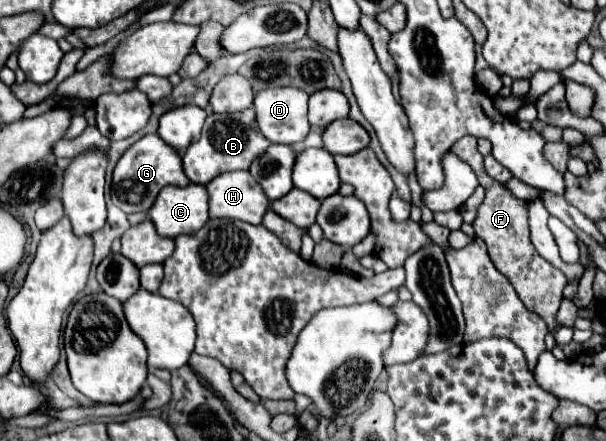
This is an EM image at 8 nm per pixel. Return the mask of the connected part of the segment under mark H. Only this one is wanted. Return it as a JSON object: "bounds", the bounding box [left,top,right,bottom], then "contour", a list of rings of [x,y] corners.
{"bounds":[205,171,269,225],"contour":[[[231,171],[215,177],[205,185],[209,193],[209,217],[241,219],[259,225],[269,207],[269,199],[261,185],[247,171]]]}

